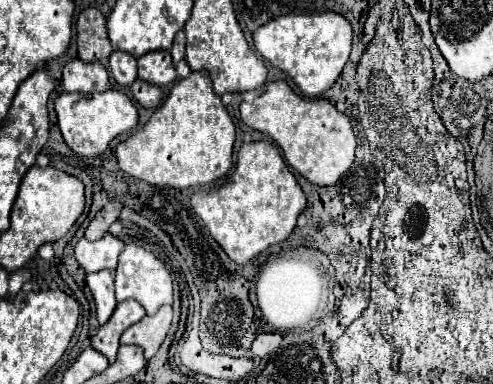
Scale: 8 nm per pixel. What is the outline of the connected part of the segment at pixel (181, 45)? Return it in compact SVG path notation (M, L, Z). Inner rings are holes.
M179 31L175 35L173 47L171 47L171 57L173 57L173 63L179 63L185 57L185 31Z

